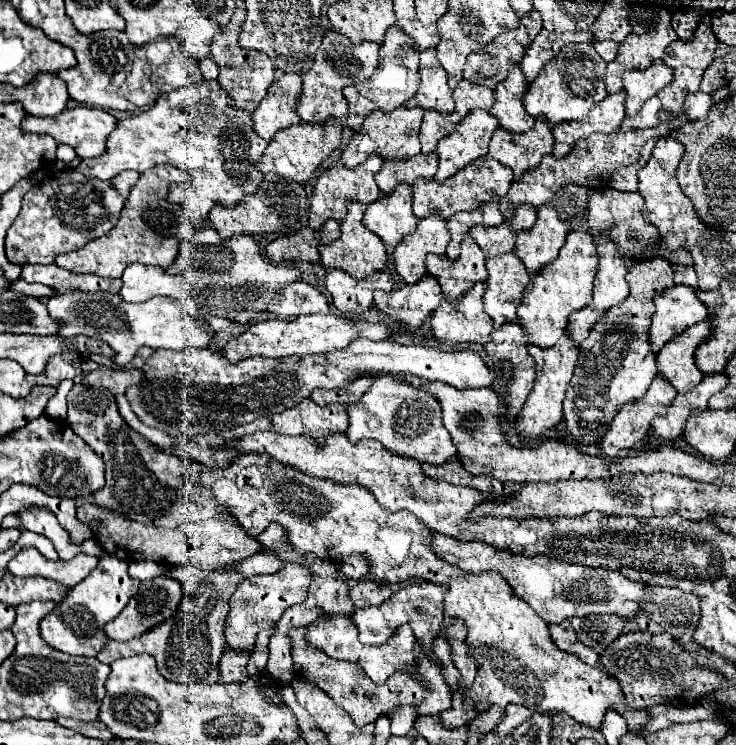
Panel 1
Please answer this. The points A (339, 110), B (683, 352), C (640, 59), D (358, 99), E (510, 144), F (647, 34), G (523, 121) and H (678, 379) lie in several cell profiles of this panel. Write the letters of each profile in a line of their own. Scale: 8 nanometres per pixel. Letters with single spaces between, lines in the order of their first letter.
A
B H
C F
D
E
G

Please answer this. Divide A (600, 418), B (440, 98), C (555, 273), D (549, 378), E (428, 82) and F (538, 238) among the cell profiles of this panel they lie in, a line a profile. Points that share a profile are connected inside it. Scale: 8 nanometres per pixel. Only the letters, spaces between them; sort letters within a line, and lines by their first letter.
A
B E
C
D
F

